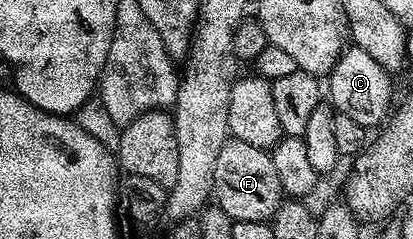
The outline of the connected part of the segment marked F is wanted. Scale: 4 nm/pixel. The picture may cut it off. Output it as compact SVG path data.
M230 137L219 151L219 160L215 160L213 198L216 209L227 212L234 222L269 222L276 218L277 211L283 205L283 191L279 176L275 173L272 153L255 148L255 144L243 144L243 140Z

